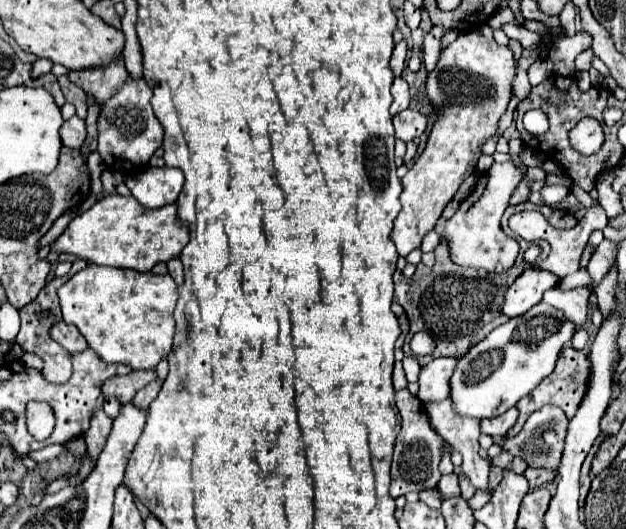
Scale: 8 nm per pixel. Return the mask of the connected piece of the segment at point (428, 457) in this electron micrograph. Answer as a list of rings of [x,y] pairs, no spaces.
[[[400,389],[396,391],[396,407],[402,417],[402,429],[396,437],[396,449],[394,449],[394,461],[392,461],[390,495],[394,499],[410,491],[422,491],[422,489],[438,485],[440,481],[438,463],[440,463],[440,447],[442,447],[442,439],[430,427],[426,409],[418,397],[414,397],[408,389]]]

